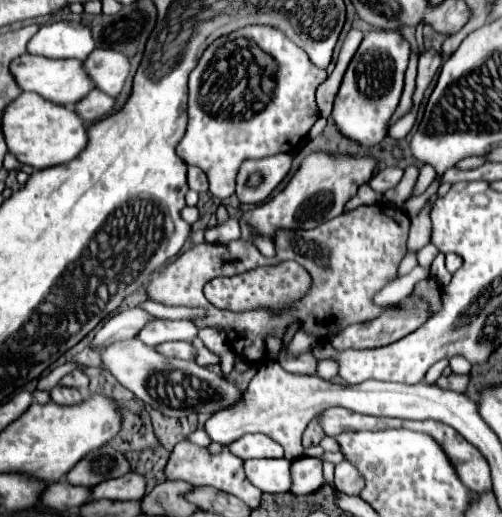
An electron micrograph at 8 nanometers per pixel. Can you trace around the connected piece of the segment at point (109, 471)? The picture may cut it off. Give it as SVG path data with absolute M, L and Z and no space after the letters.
M104 445L102 449L88 453L86 459L78 461L78 465L74 465L68 471L66 481L72 483L72 485L92 487L92 485L98 485L102 481L122 477L130 471L132 471L132 467L120 451L116 451L110 445Z

